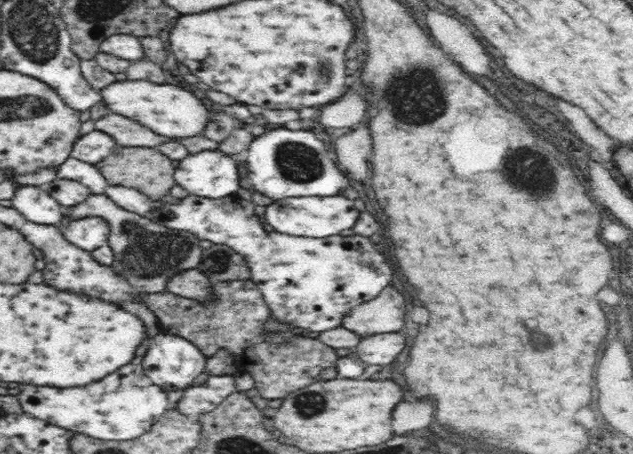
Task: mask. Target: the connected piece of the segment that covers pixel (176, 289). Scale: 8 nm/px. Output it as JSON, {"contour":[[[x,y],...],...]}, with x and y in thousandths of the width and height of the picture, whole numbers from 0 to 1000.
{"contour":[[[310,590],[280,601],[264,619],[262,639],[311,665],[327,665],[333,628],[335,621]]]}

